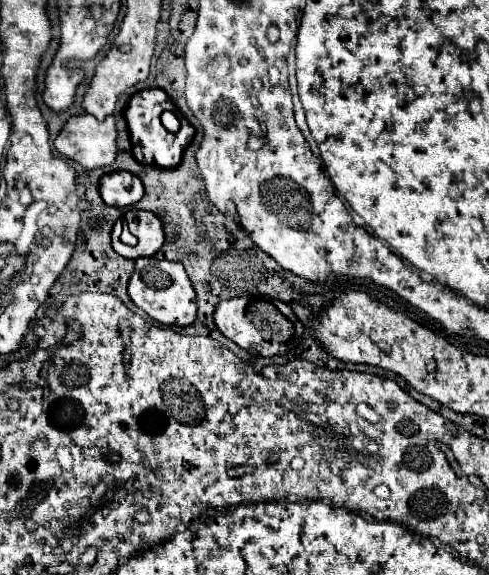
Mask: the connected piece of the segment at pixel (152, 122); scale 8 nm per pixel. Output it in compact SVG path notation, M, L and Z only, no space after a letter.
M157 87L155 89L143 89L129 99L127 109L125 109L125 121L127 121L127 127L129 127L129 139L131 139L135 159L145 163L145 165L157 165L157 167L163 167L163 169L171 169L171 167L179 165L185 147L191 143L191 139L195 135L195 129L185 117L177 115L179 121L181 121L181 129L177 133L167 131L161 125L161 119L159 119L163 111L177 113L179 109L175 107L175 103L167 97L167 93L163 89L157 89Z

